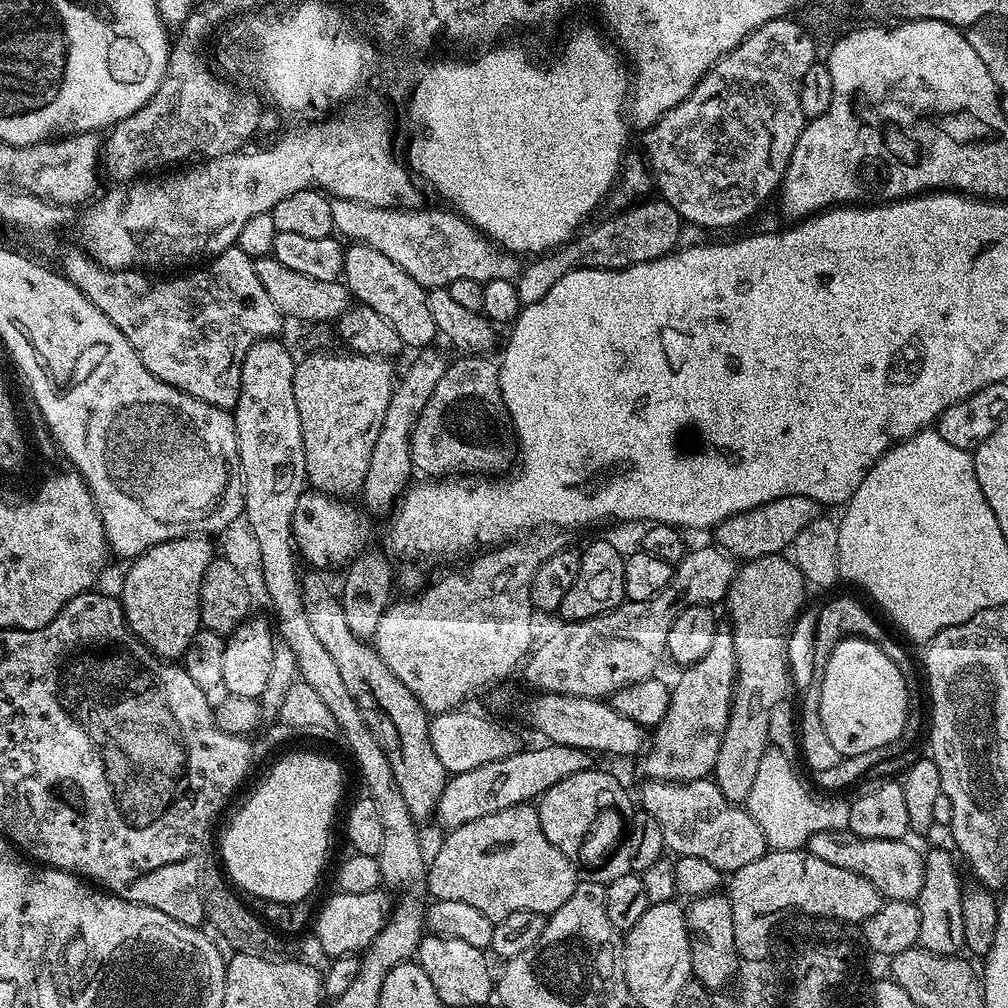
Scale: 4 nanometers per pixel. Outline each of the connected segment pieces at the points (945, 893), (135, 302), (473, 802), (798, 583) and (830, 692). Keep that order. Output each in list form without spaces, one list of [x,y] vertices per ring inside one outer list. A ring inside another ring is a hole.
[[[934,848],[924,856],[922,890],[920,891],[920,939],[919,947],[939,956],[955,956],[965,947],[963,940],[962,906],[965,889],[951,854]]]
[[[73,246],[61,254],[58,268],[71,284],[90,298],[90,302],[94,302],[94,306],[98,306],[98,310],[102,310],[102,314],[106,314],[106,318],[110,318],[110,322],[114,322],[114,326],[118,326],[118,330],[122,330],[122,334],[126,334],[126,342],[134,346],[138,358],[142,358],[142,366],[146,366],[150,374],[202,402],[232,410],[240,393],[246,350],[250,350],[257,340],[275,337],[282,317],[258,278],[256,260],[241,248],[228,248],[205,264],[208,264],[205,268],[193,267],[188,270],[193,272],[173,275],[176,276],[173,280],[151,280],[148,277],[151,275],[140,270],[104,268],[97,260],[91,260],[83,248]]]
[[[558,742],[541,743],[541,748],[521,747],[519,752],[510,754],[506,758],[498,758],[498,762],[486,762],[486,766],[474,766],[474,770],[457,772],[449,775],[444,784],[442,794],[438,798],[438,806],[434,813],[434,820],[451,830],[458,826],[466,826],[466,822],[474,822],[474,818],[486,818],[486,814],[494,814],[498,810],[506,810],[510,806],[518,806],[535,801],[544,795],[550,786],[562,782],[562,778],[570,778],[570,774],[578,774],[582,770],[593,767],[593,753],[574,746],[562,746]]]
[[[787,555],[745,560],[737,567],[726,595],[728,620],[737,658],[735,696],[729,724],[722,734],[714,779],[718,790],[732,804],[740,806],[750,794],[758,774],[759,760],[770,748],[768,731],[772,711],[788,692],[788,631],[804,604],[806,581]]]
[[[848,636],[838,641],[826,662],[825,673],[822,674],[822,726],[826,728],[831,745],[843,757],[878,750],[894,742],[894,738],[902,734],[908,716],[907,686],[903,680],[902,671],[898,670],[895,662],[873,641],[865,640],[861,636]]]

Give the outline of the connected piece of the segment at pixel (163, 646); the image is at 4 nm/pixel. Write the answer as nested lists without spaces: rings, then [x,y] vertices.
[[[197,534],[183,536],[156,544],[147,548],[141,556],[135,557],[124,576],[124,585],[118,591],[120,605],[124,608],[124,617],[136,639],[144,643],[144,647],[151,650],[162,660],[176,662],[183,657],[190,646],[194,634],[200,631],[200,587],[206,570],[213,562],[212,544],[207,535]]]

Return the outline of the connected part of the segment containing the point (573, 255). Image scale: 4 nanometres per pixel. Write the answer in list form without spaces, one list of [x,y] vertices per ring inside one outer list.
[[[659,198],[653,200],[643,201],[642,206],[630,208],[592,228],[590,226],[567,244],[529,261],[515,281],[521,305],[540,302],[559,278],[574,269],[624,269],[668,255],[679,245],[684,221],[669,203]]]

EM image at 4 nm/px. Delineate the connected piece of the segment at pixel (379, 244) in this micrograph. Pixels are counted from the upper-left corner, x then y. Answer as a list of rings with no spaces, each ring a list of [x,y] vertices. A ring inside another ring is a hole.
[[[335,197],[330,206],[330,215],[334,217],[335,231],[345,241],[365,244],[370,246],[370,250],[378,250],[378,254],[386,254],[386,258],[390,258],[394,266],[406,270],[406,274],[410,274],[410,278],[414,278],[414,282],[421,284],[425,290],[447,288],[450,282],[458,278],[470,278],[474,282],[486,285],[492,280],[512,280],[517,275],[518,260],[513,253],[505,252],[503,248],[493,244],[483,232],[472,227],[463,216],[445,210],[443,207],[440,208],[420,208],[415,212],[412,206],[383,208],[366,206],[366,202],[358,202],[350,198]]]

